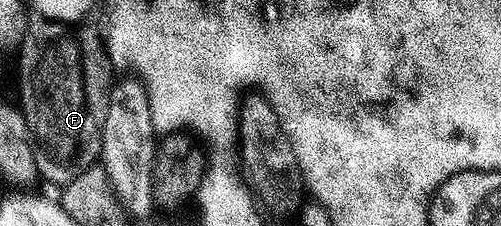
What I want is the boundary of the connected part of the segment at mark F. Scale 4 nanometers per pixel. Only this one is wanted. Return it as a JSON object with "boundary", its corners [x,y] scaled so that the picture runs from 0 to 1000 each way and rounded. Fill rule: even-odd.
{"boundary":[[[68,84],[50,115],[32,221],[44,336],[40,478],[56,544],[76,779],[114,827],[190,743],[202,699],[204,566],[224,389],[224,274],[198,133],[156,124],[164,119]]]}

